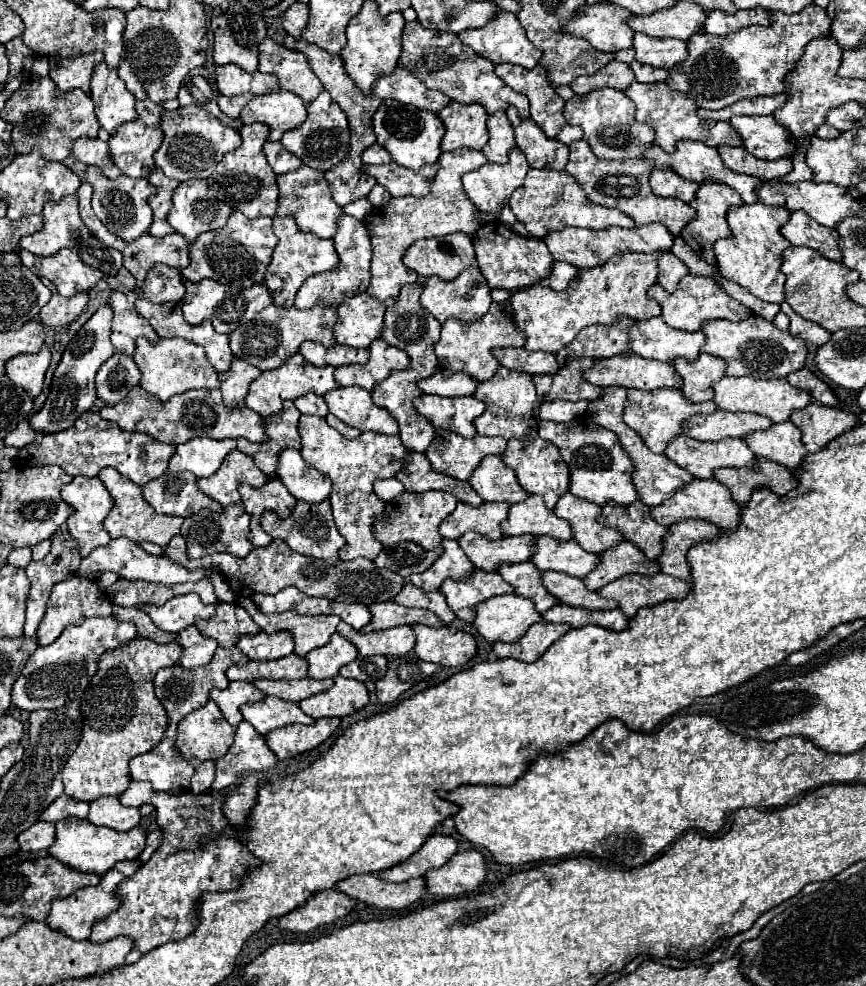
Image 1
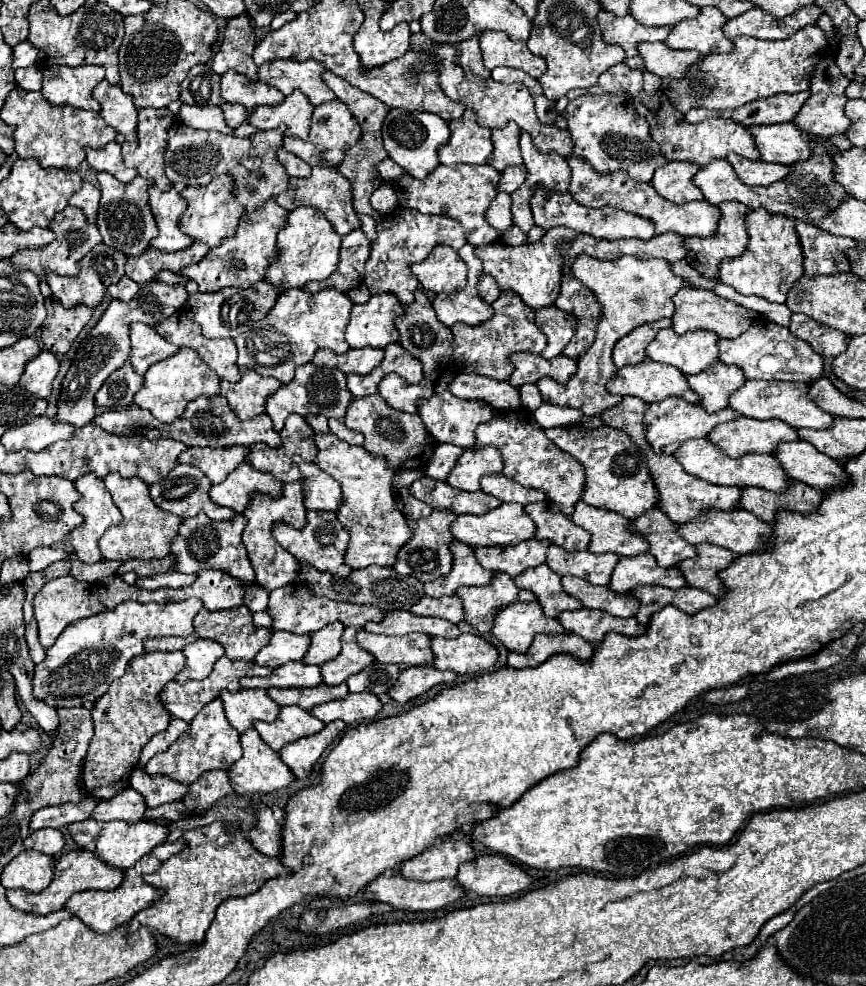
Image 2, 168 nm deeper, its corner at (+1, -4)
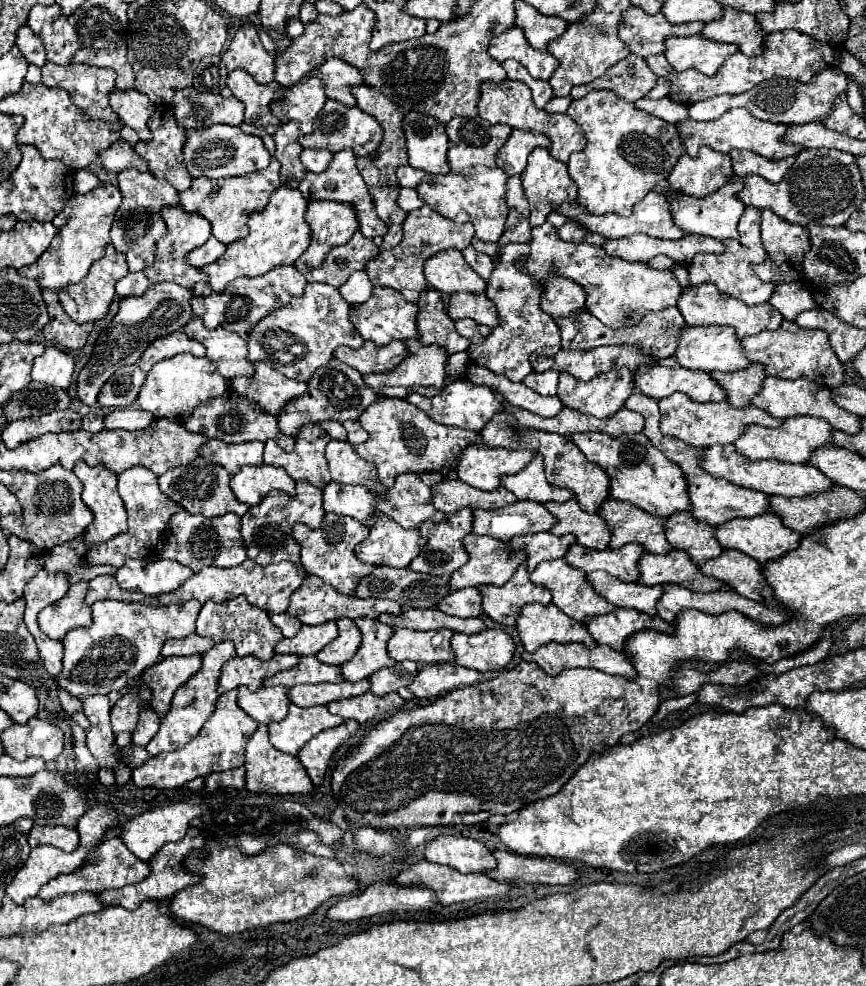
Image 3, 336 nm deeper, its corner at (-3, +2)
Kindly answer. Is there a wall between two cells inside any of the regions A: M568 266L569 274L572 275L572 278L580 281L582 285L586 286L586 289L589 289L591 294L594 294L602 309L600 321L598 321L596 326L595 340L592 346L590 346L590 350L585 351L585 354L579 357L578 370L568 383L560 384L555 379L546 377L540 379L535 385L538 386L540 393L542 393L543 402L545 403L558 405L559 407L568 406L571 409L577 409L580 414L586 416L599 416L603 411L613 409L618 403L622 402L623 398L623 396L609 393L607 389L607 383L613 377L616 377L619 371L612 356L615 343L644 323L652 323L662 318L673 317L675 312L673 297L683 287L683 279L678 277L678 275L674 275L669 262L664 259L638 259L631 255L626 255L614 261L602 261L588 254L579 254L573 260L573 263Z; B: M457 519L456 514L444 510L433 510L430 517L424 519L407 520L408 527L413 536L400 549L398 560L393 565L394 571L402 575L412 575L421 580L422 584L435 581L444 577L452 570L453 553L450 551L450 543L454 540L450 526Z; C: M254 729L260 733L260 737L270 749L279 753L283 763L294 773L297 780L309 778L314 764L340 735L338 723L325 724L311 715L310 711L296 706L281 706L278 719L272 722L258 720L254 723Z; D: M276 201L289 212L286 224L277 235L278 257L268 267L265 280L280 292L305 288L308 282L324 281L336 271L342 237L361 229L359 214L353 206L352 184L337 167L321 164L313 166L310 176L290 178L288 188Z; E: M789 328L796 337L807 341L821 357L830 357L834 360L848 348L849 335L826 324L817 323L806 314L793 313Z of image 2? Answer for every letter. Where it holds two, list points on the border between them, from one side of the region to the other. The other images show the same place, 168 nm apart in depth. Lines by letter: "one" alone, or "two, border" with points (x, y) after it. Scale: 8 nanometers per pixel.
A: one
B: one
C: two, border (325, 724), (315, 734), (301, 736), (285, 745), (279, 752)
D: two, border (289, 212), (300, 205), (318, 208), (331, 227), (341, 237)
E: one

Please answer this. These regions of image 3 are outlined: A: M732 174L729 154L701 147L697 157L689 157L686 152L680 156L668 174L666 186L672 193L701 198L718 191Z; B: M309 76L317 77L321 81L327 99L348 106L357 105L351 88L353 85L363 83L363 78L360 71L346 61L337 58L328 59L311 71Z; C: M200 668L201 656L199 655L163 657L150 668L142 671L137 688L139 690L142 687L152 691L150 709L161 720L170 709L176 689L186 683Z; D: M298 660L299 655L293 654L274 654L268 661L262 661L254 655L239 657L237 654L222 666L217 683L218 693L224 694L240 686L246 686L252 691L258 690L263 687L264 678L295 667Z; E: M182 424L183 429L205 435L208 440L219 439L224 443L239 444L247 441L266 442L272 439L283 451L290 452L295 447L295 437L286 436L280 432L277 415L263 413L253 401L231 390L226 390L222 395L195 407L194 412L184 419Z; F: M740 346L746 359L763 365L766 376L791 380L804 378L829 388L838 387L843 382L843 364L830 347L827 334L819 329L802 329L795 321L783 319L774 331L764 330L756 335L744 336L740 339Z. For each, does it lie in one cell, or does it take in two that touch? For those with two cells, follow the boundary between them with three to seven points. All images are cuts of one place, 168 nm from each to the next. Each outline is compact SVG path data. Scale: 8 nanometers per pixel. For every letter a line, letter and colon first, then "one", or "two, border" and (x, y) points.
A: one
B: one
C: one
D: one
E: one
F: one

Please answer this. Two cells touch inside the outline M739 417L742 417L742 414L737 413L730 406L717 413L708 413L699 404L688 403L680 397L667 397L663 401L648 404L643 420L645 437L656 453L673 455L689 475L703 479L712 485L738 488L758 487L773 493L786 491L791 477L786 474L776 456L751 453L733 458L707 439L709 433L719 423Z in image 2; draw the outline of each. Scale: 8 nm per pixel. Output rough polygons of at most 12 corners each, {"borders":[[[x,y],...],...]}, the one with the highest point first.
{"borders":[[[680,397],[649,403],[645,437],[658,454],[707,438],[742,417],[708,413]],[[707,438],[673,456],[712,485],[782,493],[791,477],[776,456],[733,458]]]}

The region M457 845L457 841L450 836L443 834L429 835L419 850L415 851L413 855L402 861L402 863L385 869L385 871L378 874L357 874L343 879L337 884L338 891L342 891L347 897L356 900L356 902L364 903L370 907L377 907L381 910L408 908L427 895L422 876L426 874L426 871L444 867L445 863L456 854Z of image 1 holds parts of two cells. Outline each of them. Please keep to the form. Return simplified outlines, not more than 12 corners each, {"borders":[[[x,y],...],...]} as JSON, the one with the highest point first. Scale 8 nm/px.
{"borders":[[[432,834],[413,855],[378,873],[402,883],[444,867],[457,841]],[[357,874],[337,888],[381,910],[402,910],[427,895],[422,877],[398,883]]]}

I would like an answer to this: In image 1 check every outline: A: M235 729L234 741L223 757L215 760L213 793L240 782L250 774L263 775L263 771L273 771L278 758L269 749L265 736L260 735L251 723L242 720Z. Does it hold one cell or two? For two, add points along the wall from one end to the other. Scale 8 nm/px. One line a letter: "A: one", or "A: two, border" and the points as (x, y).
A: one

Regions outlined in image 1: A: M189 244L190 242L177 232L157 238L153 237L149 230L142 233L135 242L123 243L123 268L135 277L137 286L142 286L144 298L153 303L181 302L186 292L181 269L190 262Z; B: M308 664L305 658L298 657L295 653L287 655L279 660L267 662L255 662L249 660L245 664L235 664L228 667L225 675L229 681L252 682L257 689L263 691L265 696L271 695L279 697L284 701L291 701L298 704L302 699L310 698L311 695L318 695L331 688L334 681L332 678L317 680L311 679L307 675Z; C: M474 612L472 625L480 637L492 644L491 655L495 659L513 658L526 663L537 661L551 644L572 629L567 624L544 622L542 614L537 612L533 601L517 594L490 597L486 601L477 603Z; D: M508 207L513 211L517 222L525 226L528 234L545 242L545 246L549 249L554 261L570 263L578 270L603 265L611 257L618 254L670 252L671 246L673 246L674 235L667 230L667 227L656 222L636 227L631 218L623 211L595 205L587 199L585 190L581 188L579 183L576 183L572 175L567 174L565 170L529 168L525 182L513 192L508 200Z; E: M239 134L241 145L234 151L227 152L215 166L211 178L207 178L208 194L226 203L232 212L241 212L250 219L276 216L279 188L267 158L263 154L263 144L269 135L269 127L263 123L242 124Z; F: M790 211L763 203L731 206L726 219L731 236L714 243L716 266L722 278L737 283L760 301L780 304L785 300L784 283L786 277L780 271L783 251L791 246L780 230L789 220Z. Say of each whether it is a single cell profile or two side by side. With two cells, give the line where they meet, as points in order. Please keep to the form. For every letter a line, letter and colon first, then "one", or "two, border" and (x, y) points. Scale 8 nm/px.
A: two, border (180, 270), (159, 262), (148, 271), (142, 281), (142, 285)
B: two, border (307, 677), (298, 679), (256, 678), (252, 682)
C: two, border (543, 622), (535, 622), (517, 640), (512, 642), (495, 641), (491, 643)
D: two, border (635, 226), (612, 225), (600, 229), (568, 226), (552, 230), (542, 240)
E: one
F: one

